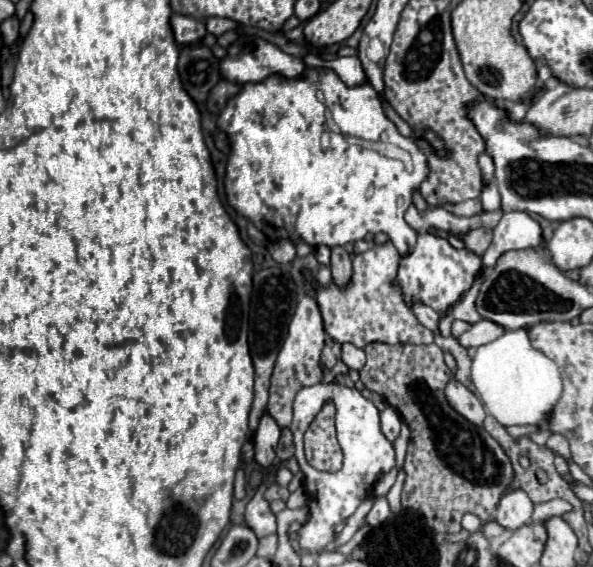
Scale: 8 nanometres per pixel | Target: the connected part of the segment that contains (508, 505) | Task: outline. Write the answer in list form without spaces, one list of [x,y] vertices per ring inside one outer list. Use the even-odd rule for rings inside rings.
[[[512,489],[506,495],[502,495],[498,503],[498,515],[496,521],[504,525],[506,529],[520,529],[522,525],[530,523],[532,517],[532,501],[522,489]]]

